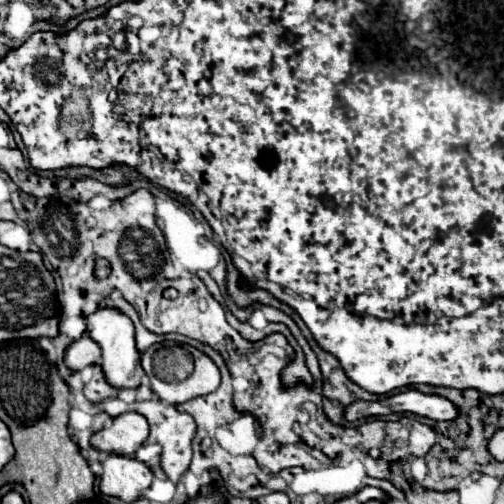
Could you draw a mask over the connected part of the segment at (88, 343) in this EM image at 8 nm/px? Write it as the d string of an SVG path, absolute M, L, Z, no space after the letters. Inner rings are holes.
M84 334L82 338L74 340L64 356L64 362L68 368L72 370L82 370L90 364L96 364L102 356L102 350L98 348L98 344L94 344L94 340L90 340L88 334Z

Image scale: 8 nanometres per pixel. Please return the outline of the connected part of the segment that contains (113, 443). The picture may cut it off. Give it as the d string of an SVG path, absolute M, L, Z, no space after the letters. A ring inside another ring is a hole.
M124 412L112 418L110 428L92 434L90 444L98 450L114 454L134 454L148 438L148 422L138 412Z

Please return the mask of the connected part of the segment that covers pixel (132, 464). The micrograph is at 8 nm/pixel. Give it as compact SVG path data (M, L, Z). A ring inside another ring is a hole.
M108 456L104 462L104 474L100 476L100 492L102 494L110 494L110 496L118 496L120 500L126 500L126 502L134 502L154 480L154 474L152 470L140 462L136 456Z

